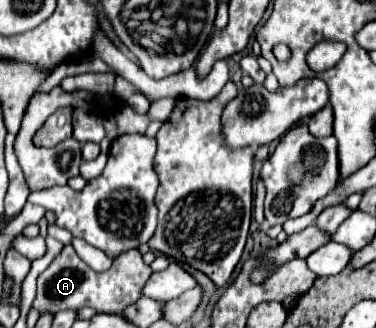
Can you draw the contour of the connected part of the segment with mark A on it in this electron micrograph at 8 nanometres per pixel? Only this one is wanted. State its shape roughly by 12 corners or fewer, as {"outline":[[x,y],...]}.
{"outline":[[63,246],[37,278],[39,312],[121,312],[151,268],[139,250],[95,272]]}

